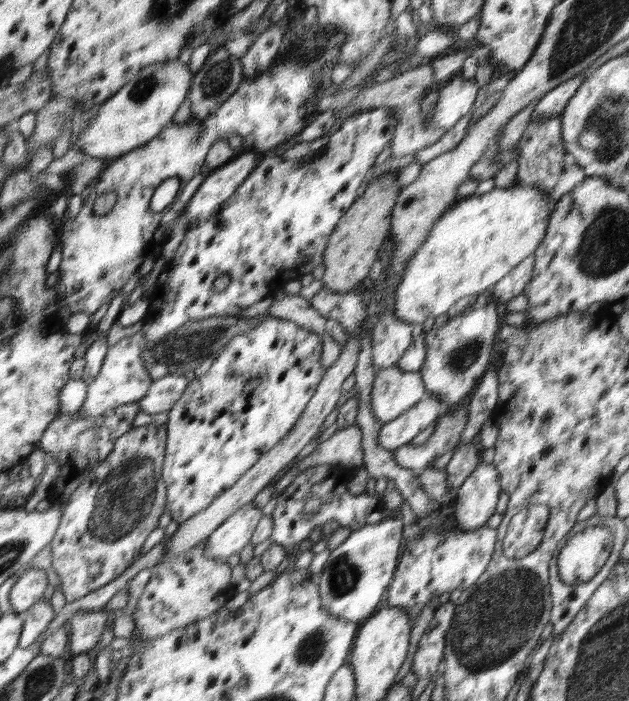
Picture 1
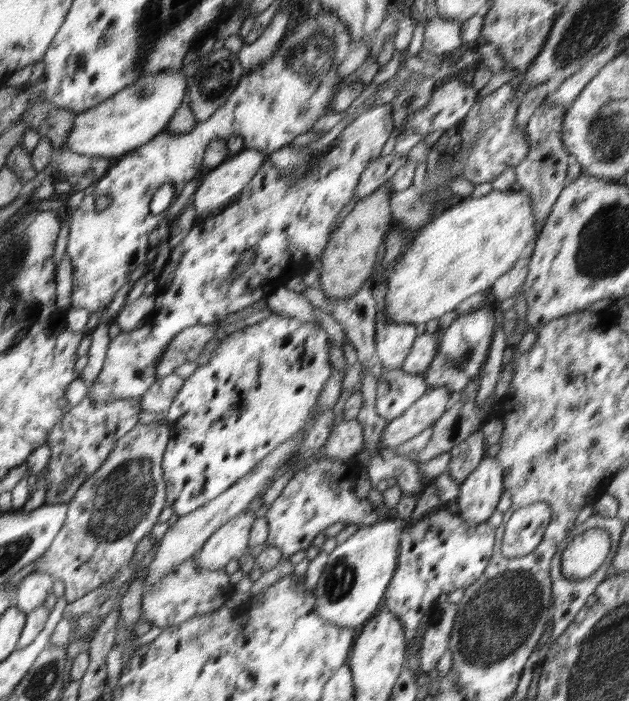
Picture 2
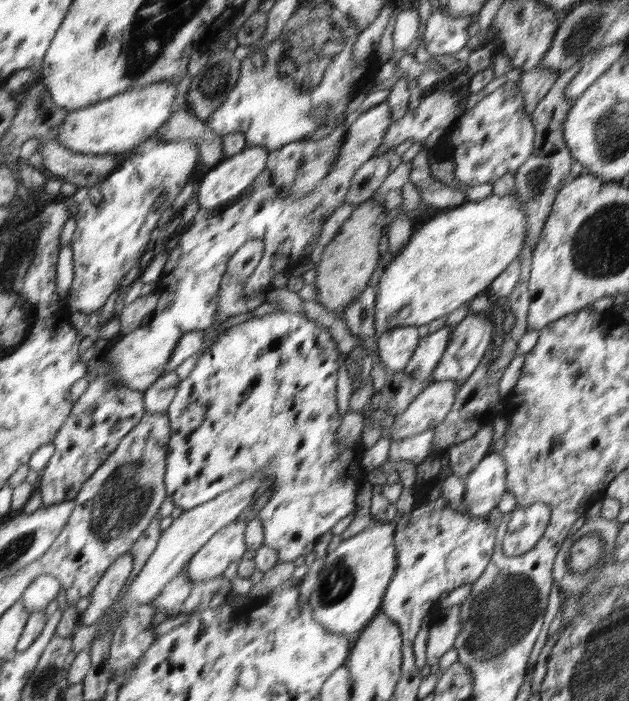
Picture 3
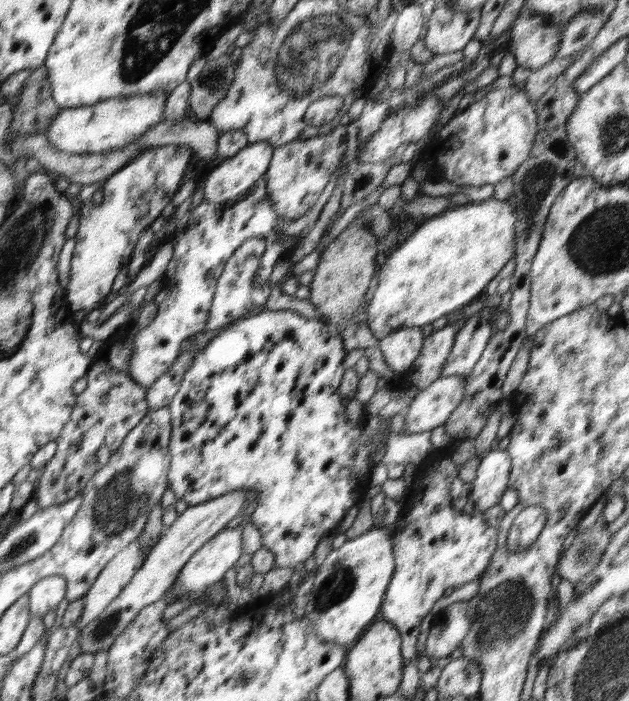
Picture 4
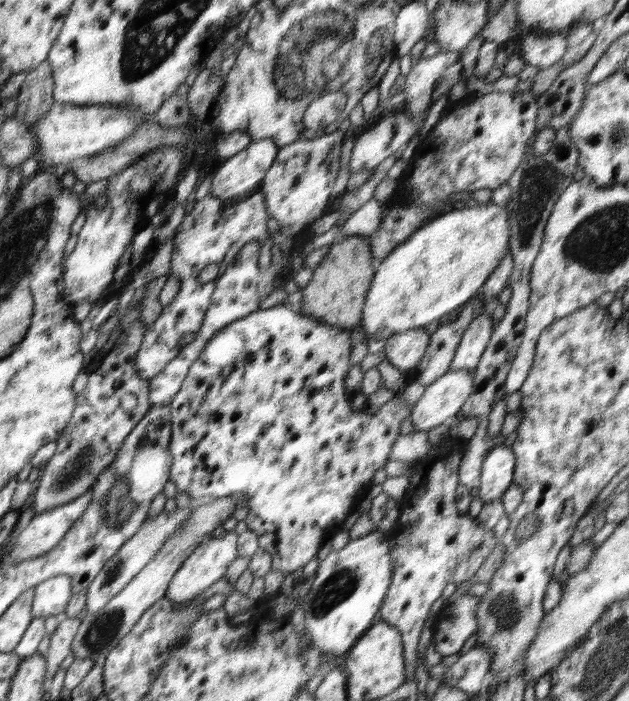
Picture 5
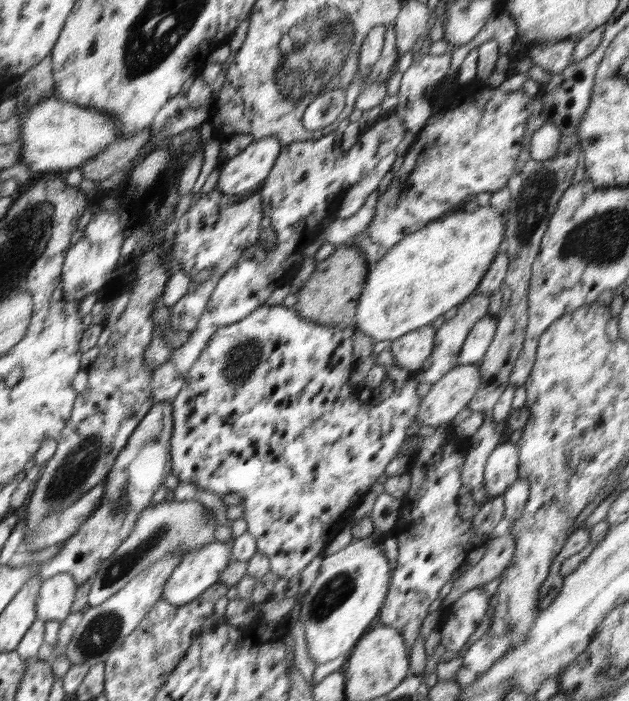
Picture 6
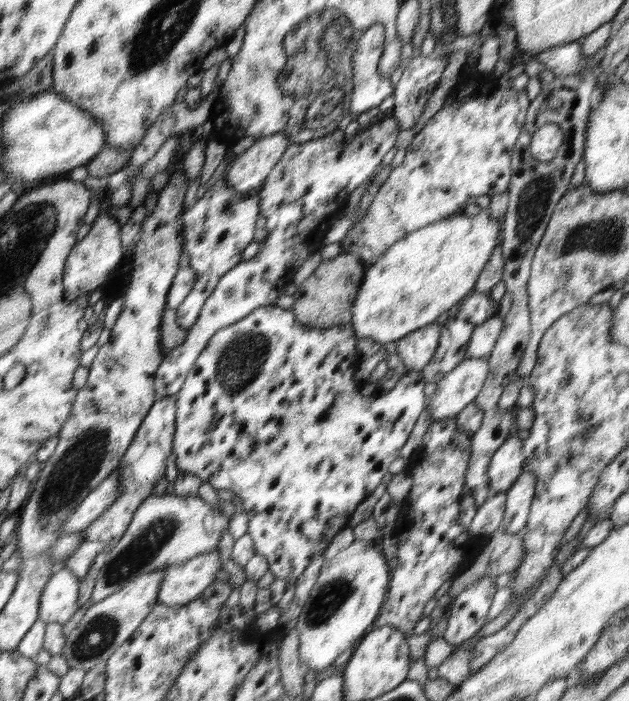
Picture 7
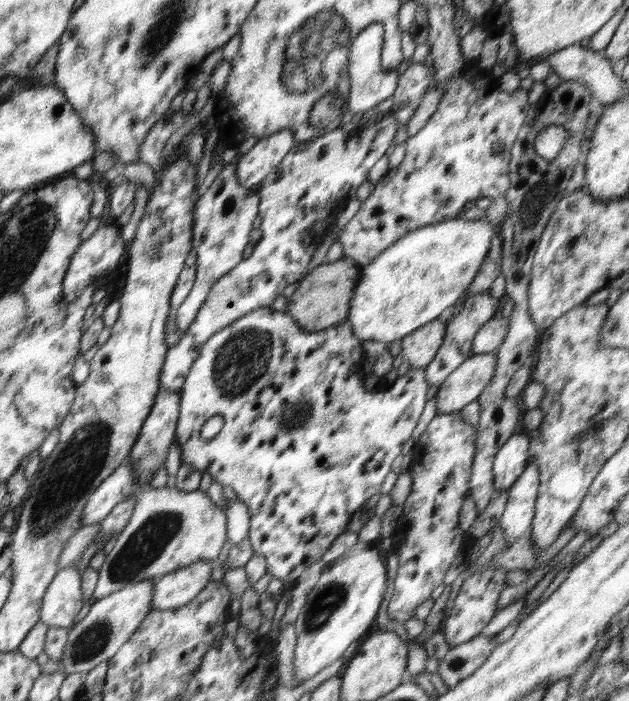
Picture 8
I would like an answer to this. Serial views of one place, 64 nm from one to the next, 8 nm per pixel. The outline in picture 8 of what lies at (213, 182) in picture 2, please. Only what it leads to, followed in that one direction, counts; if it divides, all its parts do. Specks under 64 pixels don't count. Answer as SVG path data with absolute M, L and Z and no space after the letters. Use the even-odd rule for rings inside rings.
M283 129L260 139L250 152L236 161L236 176L240 186L249 190L260 185L264 177L284 160L284 156L289 154L295 144L290 129Z

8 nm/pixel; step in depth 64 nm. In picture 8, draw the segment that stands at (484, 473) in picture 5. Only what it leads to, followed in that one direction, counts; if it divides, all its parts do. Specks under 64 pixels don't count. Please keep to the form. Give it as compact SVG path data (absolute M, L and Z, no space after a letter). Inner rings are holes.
M516 432L496 453L492 472L495 491L508 490L522 474L529 462L528 447L530 439L526 432Z

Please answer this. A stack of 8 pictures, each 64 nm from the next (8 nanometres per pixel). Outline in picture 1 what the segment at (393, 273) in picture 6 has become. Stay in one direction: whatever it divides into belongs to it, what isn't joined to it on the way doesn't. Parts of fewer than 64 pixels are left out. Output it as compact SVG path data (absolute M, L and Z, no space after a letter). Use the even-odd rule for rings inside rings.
M515 184L508 188L494 188L487 194L476 197L471 196L465 199L463 202L455 203L452 208L446 211L430 229L429 235L426 240L420 245L420 248L414 253L414 257L408 259L406 267L404 267L404 273L401 275L401 279L397 284L397 289L394 293L395 303L393 304L394 316L398 320L406 321L407 323L420 324L423 323L428 316L438 316L444 314L458 299L465 296L472 296L474 294L484 293L491 291L492 287L497 284L499 280L502 280L504 276L508 275L512 269L516 268L520 262L524 261L528 256L533 256L536 253L536 249L540 246L541 240L545 237L547 226L556 206L556 200L550 200L546 202L546 196L542 194L542 190L538 188L532 188L532 186L522 186Z

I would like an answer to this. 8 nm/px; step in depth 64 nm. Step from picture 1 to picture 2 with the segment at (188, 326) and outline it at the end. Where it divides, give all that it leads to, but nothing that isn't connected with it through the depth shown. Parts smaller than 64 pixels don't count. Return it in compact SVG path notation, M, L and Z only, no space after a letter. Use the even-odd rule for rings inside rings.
M216 320L210 324L195 324L180 330L175 338L172 338L168 346L164 348L159 361L155 366L155 375L162 379L169 374L174 373L178 366L183 362L196 362L200 358L200 352L209 351L205 348L210 340L214 340L218 332L218 323Z

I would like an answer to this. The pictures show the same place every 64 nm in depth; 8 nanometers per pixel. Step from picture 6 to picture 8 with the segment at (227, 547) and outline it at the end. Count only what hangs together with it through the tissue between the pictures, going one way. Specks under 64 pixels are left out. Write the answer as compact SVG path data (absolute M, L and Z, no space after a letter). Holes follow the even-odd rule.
M196 561L155 581L150 610L168 611L189 604L210 582L212 561Z

